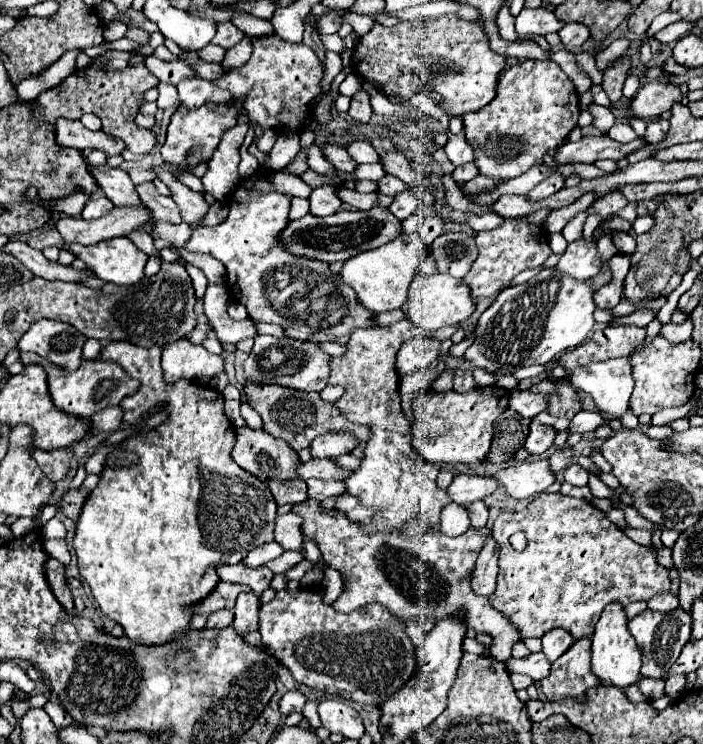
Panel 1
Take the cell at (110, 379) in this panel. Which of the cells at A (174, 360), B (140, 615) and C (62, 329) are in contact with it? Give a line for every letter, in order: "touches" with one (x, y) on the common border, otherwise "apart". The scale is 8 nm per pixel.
A: apart
B: touches (128, 375)
C: touches (52, 362)

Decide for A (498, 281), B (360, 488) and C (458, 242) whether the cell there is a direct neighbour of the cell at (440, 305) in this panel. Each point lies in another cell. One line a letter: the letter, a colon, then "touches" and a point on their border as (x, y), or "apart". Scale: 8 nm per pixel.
A: touches (469, 290)
B: touches (433, 330)
C: touches (450, 275)

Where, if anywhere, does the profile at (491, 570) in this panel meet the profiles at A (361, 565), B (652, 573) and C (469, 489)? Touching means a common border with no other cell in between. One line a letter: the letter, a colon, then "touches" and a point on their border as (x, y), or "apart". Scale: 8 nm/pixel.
A: touches (473, 568)
B: touches (497, 562)
C: apart

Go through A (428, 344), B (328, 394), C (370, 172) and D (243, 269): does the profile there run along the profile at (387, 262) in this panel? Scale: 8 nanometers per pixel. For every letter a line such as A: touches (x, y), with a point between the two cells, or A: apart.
A: apart
B: apart
C: apart
D: touches (355, 295)

